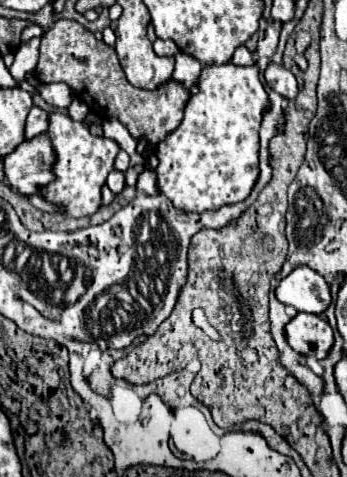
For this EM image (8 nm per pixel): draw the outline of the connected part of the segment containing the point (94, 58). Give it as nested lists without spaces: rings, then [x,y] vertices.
[[[57,20],[41,36],[41,56],[35,68],[35,78],[43,84],[65,82],[77,98],[81,98],[101,118],[119,118],[135,140],[145,136],[151,146],[159,144],[171,134],[183,118],[183,108],[189,100],[189,92],[175,80],[161,84],[155,90],[141,90],[127,82],[119,64],[117,52],[103,40],[97,40],[93,32],[85,30],[75,20]]]

